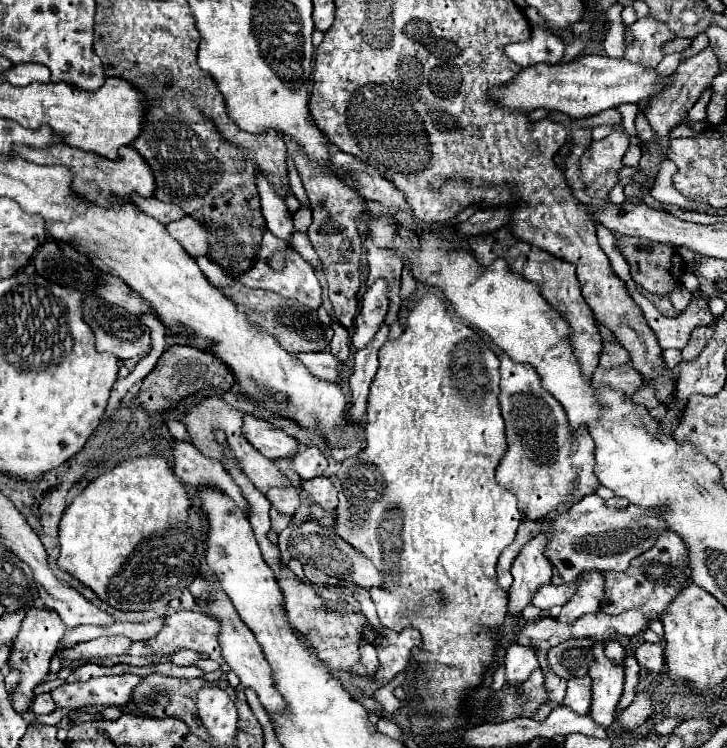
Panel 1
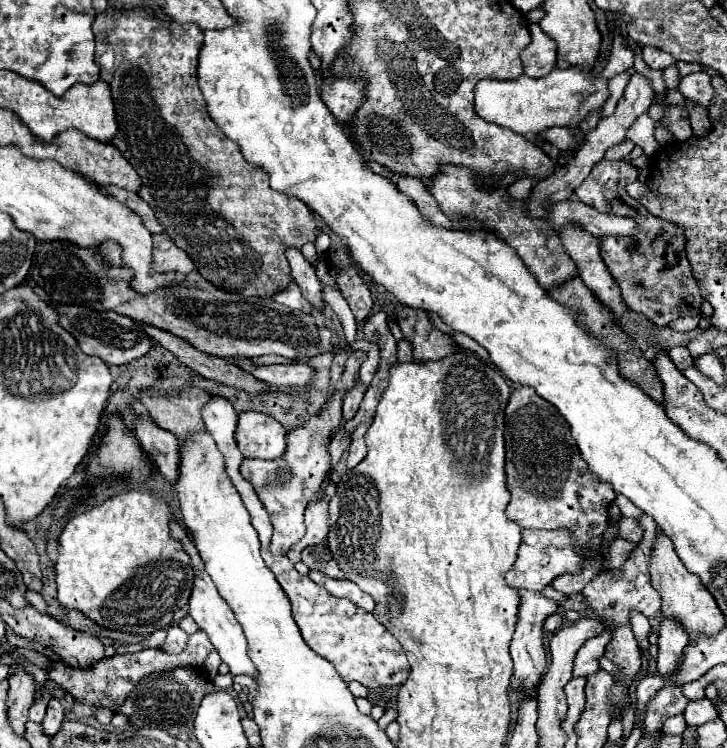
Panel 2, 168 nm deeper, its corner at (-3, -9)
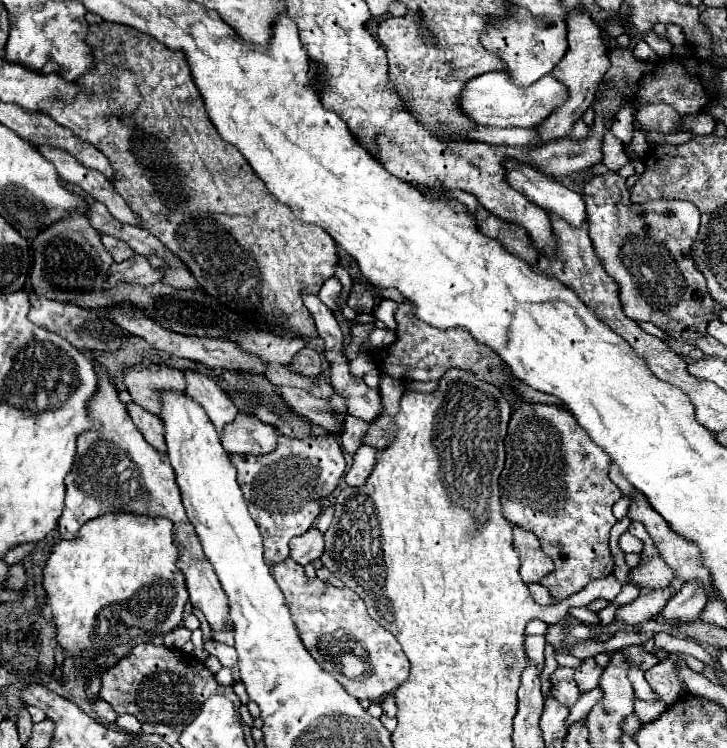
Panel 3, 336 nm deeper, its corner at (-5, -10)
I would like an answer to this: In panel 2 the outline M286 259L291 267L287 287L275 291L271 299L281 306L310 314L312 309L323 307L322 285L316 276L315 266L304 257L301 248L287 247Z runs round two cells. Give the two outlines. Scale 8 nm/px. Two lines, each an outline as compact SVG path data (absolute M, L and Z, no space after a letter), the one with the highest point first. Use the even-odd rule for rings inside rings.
M287 247L286 259L291 267L291 278L300 288L303 297L312 303L314 308L321 310L323 307L322 285L316 276L315 266L304 257L301 248Z
M291 277L287 287L275 291L271 299L281 306L290 307L292 310L300 310L306 314L312 313L312 309L314 309L312 303L303 297L300 288L297 287L296 282Z

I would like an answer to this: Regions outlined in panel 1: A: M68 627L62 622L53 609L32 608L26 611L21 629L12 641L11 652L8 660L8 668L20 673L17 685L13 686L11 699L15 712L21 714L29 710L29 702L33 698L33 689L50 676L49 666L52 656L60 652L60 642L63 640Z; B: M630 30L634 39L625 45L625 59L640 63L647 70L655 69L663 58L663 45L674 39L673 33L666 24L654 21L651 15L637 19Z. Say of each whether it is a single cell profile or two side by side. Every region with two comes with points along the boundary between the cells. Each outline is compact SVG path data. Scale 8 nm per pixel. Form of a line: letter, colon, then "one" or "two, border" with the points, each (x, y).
A: one
B: one

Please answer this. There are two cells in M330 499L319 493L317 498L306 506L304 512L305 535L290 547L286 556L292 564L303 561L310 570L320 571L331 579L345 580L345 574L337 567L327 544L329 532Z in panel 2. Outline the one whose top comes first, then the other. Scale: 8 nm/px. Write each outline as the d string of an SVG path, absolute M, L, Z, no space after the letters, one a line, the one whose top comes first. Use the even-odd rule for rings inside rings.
M321 492L317 498L306 506L304 512L305 535L286 552L286 556L292 564L301 560L301 552L307 546L327 542L330 522L329 504L330 499Z
M327 542L304 548L301 552L301 561L310 570L320 571L324 575L331 577L331 579L345 580L345 574L340 567L337 567L336 559L333 559Z

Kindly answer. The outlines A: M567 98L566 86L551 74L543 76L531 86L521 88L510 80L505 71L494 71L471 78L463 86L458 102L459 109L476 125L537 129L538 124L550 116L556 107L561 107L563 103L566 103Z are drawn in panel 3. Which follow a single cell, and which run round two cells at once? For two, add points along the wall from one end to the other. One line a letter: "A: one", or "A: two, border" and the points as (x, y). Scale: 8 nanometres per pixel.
A: one

